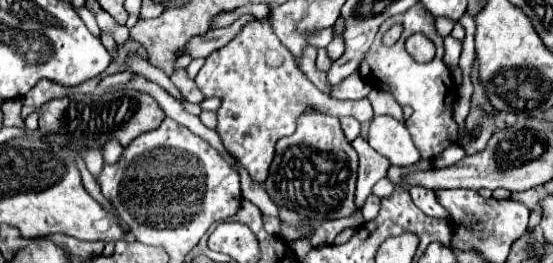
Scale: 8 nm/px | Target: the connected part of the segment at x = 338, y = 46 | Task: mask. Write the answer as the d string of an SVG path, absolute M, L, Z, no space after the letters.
M336 36L336 38L326 46L326 52L328 52L328 56L330 56L332 62L338 60L338 58L344 54L344 42L342 42L342 38Z

